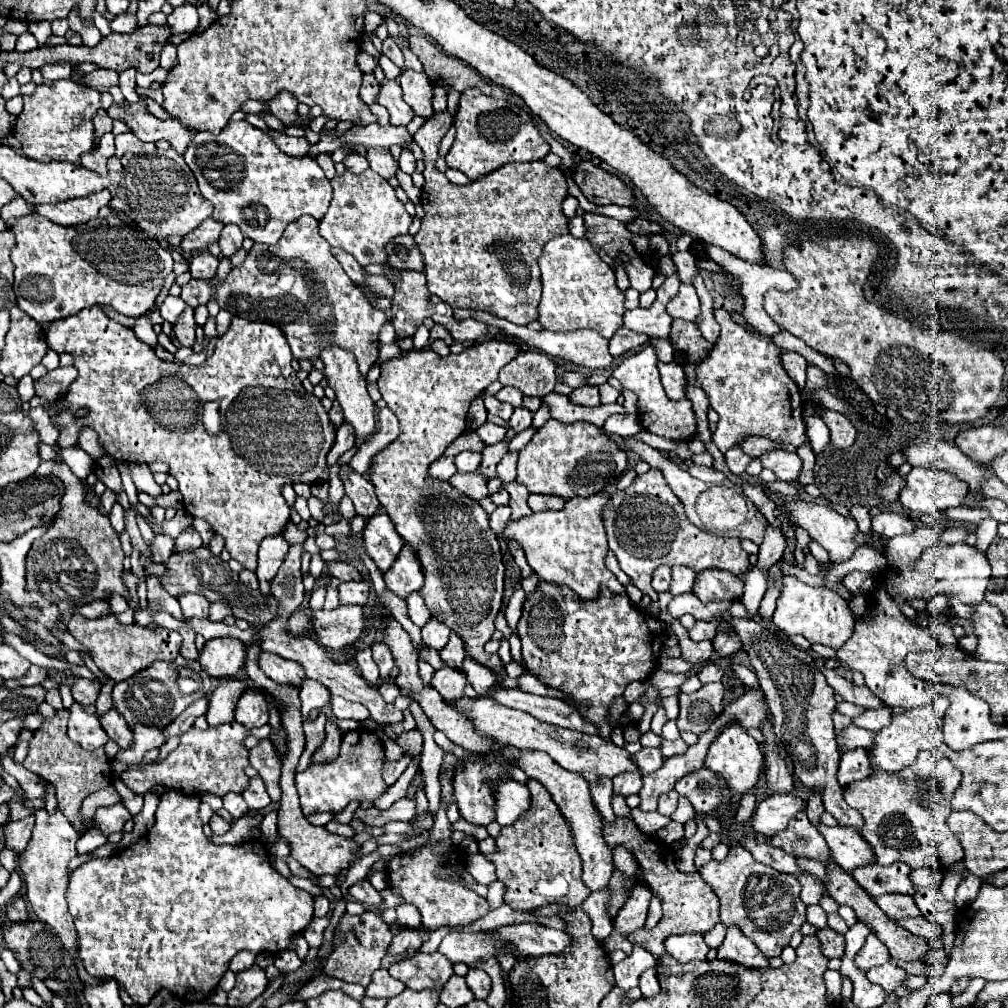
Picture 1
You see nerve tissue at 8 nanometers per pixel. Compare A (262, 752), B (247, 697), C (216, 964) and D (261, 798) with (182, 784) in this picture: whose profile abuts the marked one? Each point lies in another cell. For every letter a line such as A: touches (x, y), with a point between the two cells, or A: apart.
A: touches (248, 757)
B: touches (241, 724)
C: touches (183, 793)
D: touches (246, 786)

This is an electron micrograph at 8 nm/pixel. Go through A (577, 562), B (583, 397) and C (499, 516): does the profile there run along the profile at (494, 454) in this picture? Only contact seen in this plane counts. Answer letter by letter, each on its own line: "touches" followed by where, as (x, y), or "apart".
A: apart
B: apart
C: apart

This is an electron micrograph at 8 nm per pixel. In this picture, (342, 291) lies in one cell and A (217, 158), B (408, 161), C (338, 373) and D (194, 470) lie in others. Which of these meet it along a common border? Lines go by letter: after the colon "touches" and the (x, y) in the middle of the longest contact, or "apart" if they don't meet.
A: touches (286, 227)
B: apart
C: touches (349, 352)
D: touches (274, 325)

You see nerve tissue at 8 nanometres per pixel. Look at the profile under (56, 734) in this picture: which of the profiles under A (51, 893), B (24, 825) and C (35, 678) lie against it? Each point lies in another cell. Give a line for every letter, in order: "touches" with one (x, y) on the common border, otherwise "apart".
A: touches (70, 820)
B: apart
C: apart

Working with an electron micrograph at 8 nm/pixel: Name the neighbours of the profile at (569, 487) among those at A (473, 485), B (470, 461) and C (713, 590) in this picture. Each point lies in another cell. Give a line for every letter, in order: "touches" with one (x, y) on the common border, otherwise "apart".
A: apart
B: apart
C: apart

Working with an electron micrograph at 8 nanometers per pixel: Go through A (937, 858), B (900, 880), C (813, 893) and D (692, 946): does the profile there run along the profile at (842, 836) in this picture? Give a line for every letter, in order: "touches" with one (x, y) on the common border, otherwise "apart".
A: touches (869, 845)
B: touches (862, 865)
C: apart
D: apart

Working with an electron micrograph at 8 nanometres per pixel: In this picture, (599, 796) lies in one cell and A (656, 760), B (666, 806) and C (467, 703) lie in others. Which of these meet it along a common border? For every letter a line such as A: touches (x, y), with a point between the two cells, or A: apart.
A: apart
B: apart
C: touches (601, 779)

